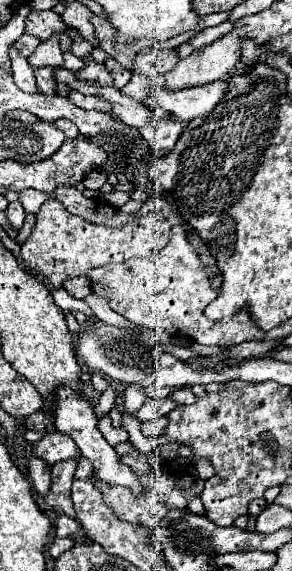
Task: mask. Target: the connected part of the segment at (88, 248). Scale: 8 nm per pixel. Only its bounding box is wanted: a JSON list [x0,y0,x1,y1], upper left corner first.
[21,198,171,288]

